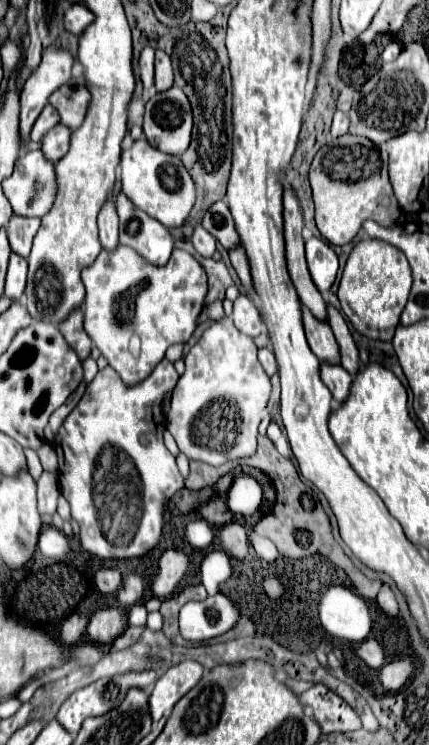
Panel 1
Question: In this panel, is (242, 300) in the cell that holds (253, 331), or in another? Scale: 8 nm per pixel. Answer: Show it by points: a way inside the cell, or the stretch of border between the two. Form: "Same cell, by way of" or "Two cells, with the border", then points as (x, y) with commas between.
Same cell, by way of (240, 314)

